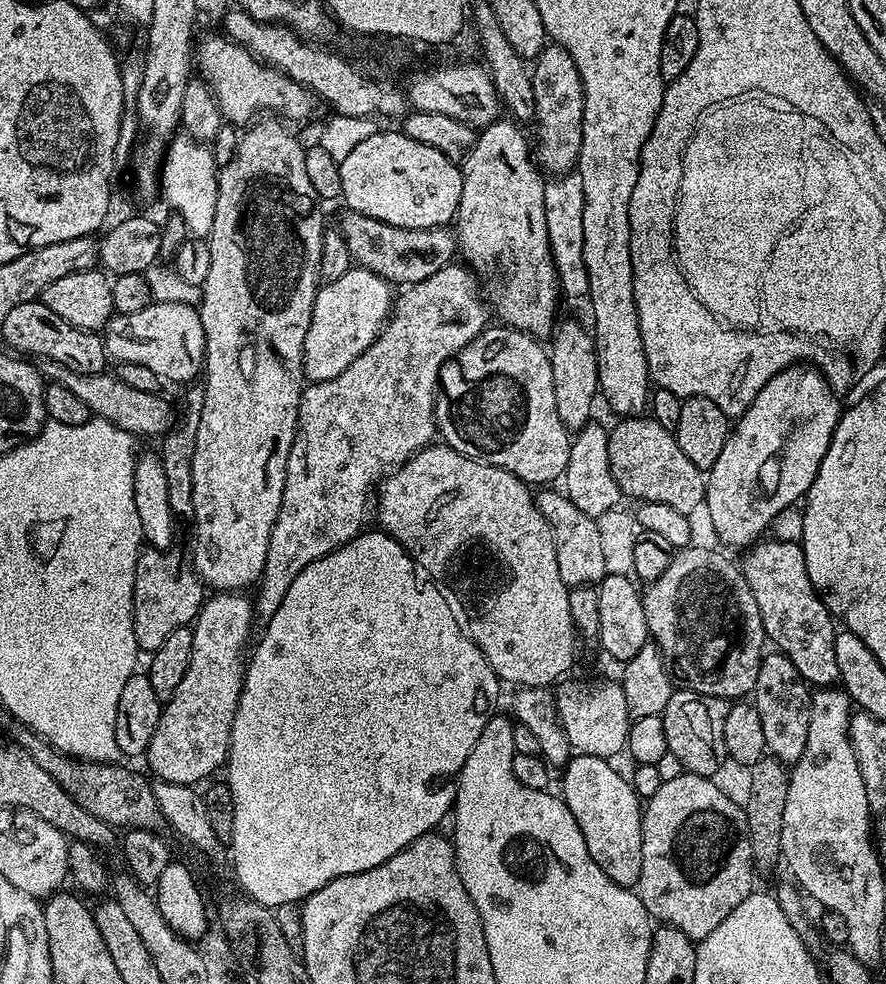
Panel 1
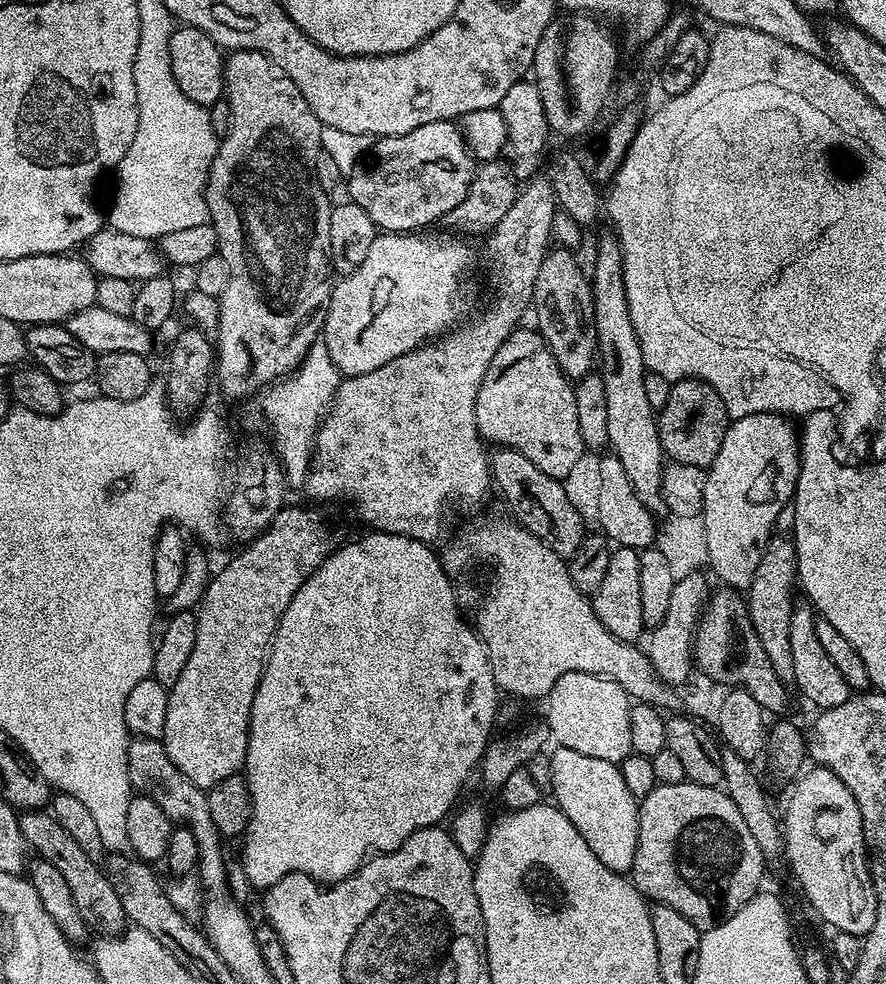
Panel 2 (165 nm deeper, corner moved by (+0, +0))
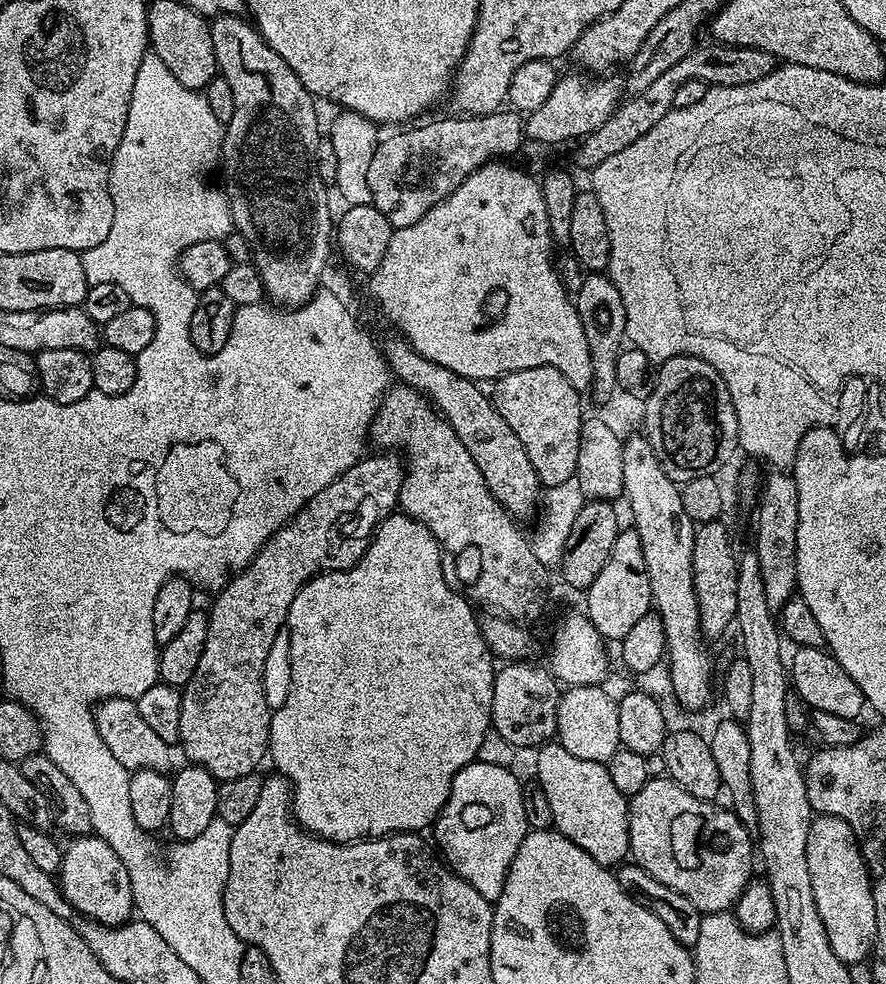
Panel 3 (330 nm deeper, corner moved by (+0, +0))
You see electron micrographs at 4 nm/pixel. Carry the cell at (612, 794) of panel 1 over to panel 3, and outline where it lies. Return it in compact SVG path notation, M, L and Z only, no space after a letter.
M549 742L535 753L534 778L542 786L550 802L550 814L555 831L561 832L574 846L582 846L594 862L619 866L629 855L629 797L614 786L607 763L576 758L559 742Z

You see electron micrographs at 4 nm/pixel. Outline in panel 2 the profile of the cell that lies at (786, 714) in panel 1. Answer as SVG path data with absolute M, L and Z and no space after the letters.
M776 534L769 540L762 562L758 562L758 570L754 570L754 582L750 582L746 589L746 601L749 620L758 634L758 642L762 642L762 650L766 650L766 658L770 658L774 674L778 674L780 680L792 682L794 658L790 654L790 618L794 607L792 595L798 592L798 577L796 545L787 535L784 536Z

